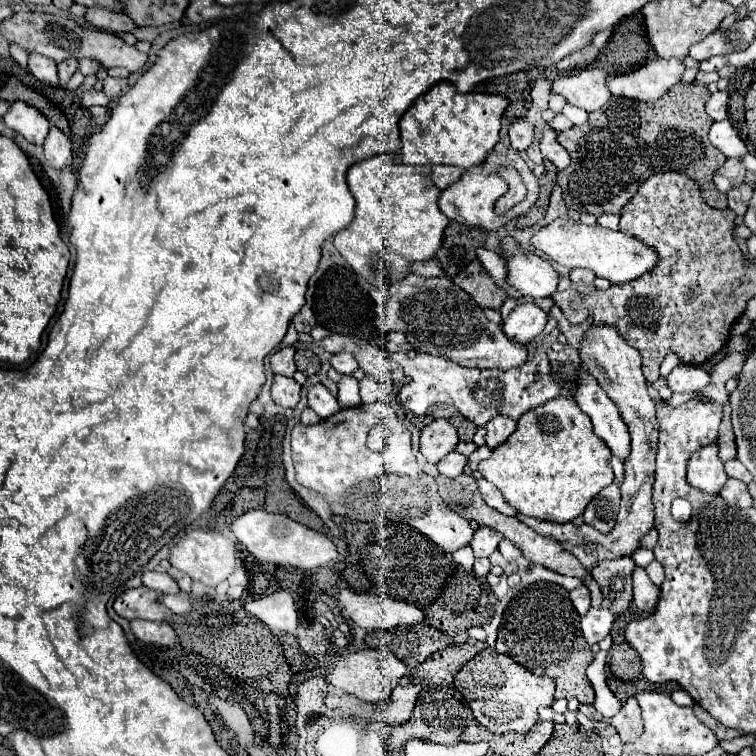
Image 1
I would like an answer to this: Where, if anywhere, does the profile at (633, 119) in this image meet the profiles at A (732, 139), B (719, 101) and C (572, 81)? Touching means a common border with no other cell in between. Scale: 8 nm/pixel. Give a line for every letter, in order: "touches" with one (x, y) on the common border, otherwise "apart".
A: touches (713, 144)
B: touches (705, 109)
C: touches (603, 105)

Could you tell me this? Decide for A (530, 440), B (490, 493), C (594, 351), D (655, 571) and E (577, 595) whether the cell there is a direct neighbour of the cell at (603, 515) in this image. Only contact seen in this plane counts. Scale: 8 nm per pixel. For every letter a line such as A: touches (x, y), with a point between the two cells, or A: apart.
A: touches (595, 495)
B: apart
C: touches (615, 520)
D: apart
E: apart

